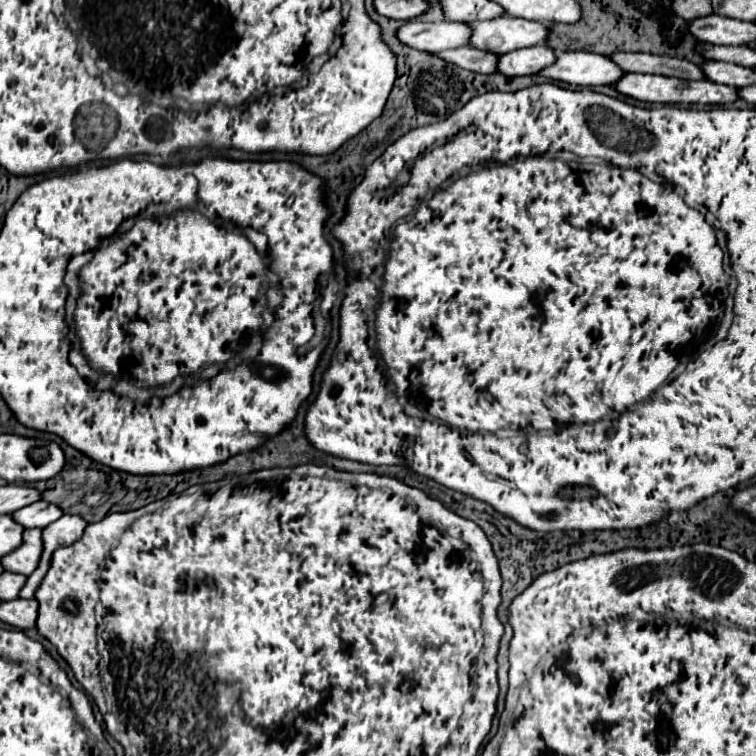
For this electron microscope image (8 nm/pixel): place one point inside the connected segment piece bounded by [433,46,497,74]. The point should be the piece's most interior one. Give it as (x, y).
(478, 61)

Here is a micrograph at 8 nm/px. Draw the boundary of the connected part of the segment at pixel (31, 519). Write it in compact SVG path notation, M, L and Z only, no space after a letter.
M45 500L33 502L31 506L13 512L13 520L25 528L45 528L51 522L59 520L61 516L63 516L63 510Z

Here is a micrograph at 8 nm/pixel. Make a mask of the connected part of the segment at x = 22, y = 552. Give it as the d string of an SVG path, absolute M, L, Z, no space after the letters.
M25 530L23 532L23 544L13 550L11 554L1 558L1 564L7 572L17 572L23 576L33 574L33 570L39 564L43 550L43 540L41 540L41 530Z

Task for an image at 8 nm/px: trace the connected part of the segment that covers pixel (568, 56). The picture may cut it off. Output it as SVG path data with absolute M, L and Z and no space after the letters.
M567 50L557 52L557 60L551 66L539 70L537 76L585 88L585 86L613 84L623 76L623 72L607 56Z

